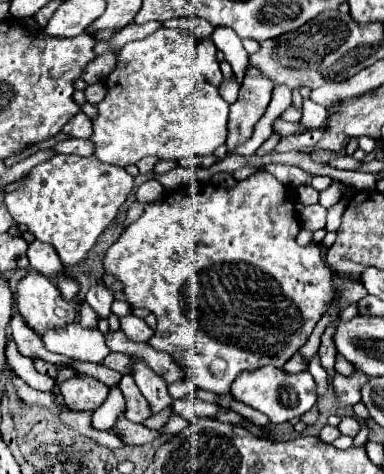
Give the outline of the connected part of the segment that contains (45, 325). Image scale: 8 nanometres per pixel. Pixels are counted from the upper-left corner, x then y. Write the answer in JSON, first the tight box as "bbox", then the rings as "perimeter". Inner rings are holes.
{"bbox":[16,273,76,335],"perimeter":[[[30,273],[18,283],[16,303],[26,325],[38,335],[52,327],[66,327],[76,317],[76,301],[66,301],[54,283],[40,273]]]}

